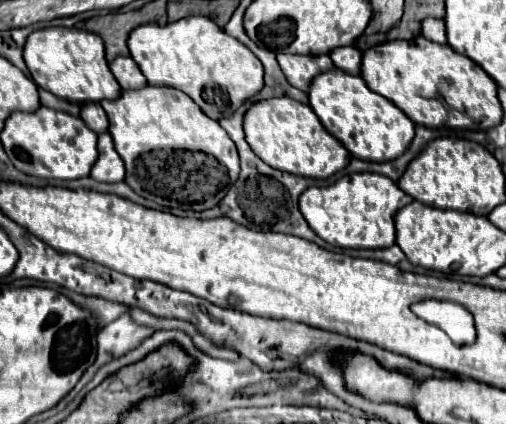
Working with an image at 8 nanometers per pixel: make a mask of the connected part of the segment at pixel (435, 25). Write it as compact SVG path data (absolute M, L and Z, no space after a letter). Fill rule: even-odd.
M424 19L422 21L422 35L434 43L446 43L446 27L442 19Z

